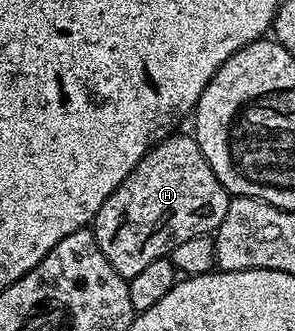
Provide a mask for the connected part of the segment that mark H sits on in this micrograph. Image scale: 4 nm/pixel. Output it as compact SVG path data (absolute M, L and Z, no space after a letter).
M189 133L169 134L151 146L140 164L124 176L116 192L104 200L92 223L96 244L104 252L104 260L129 280L152 260L167 257L176 244L184 244L192 236L213 235L224 220L224 212L228 212L231 197L204 160L197 140Z

